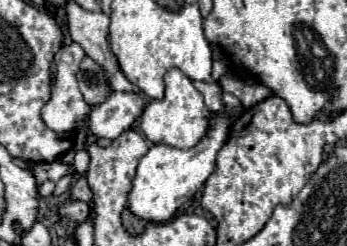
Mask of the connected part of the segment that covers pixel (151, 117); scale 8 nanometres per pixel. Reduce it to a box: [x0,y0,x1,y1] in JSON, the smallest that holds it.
[140,68,208,148]

